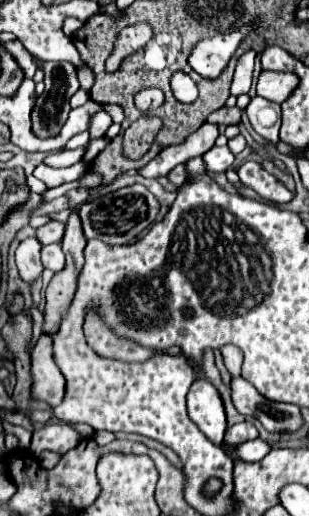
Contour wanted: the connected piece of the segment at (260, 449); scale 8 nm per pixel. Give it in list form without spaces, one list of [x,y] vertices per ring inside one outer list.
[[[255,438],[255,440],[249,440],[237,448],[225,448],[225,452],[229,456],[235,456],[235,458],[241,458],[241,460],[247,460],[247,462],[257,462],[261,460],[261,456],[265,456],[269,452],[269,444],[261,438]]]

